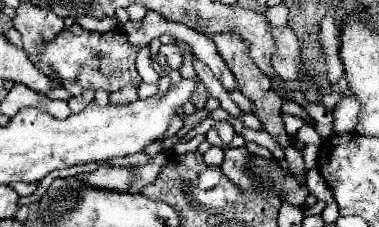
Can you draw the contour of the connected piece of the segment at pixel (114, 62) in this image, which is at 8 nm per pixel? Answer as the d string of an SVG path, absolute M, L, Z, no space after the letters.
M74 24L60 32L54 42L40 46L40 58L54 68L54 72L62 78L64 88L72 96L80 96L86 90L106 90L108 94L122 90L124 86L138 88L142 78L136 70L136 56L140 46L132 46L122 30L110 32L88 32L82 26Z

